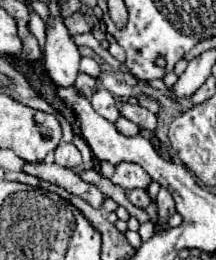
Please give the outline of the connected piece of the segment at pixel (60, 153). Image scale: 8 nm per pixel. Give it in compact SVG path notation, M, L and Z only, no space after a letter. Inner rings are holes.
M62 142L62 144L58 144L58 148L56 148L56 164L66 166L66 168L72 168L72 170L80 168L80 166L82 166L80 150L78 150L72 142L68 142L68 144Z

